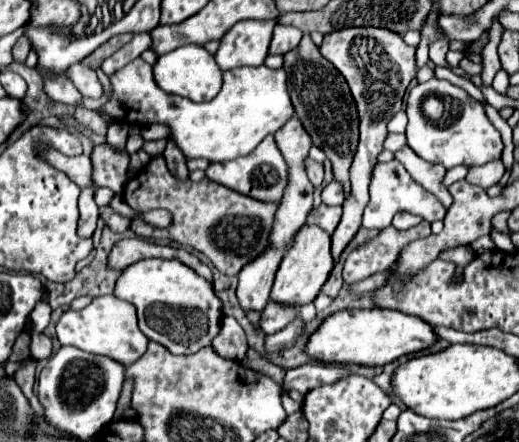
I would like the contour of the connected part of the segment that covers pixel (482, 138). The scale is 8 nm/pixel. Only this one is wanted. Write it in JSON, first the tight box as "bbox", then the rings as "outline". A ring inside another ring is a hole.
{"bbox":[405,78,503,170],"outline":[[[433,78],[425,84],[417,84],[415,88],[411,88],[407,94],[405,112],[409,116],[407,144],[413,148],[413,152],[417,156],[421,156],[427,162],[441,164],[449,170],[449,168],[461,166],[461,164],[463,166],[481,166],[481,164],[501,158],[501,152],[503,152],[501,134],[487,118],[483,104],[447,80]],[[429,96],[435,96],[435,98],[443,100],[443,104],[447,104],[447,110],[443,112],[445,116],[441,118],[445,122],[441,122],[441,120],[433,122],[433,120],[425,118],[423,104],[425,104],[425,98],[429,98]]]}

